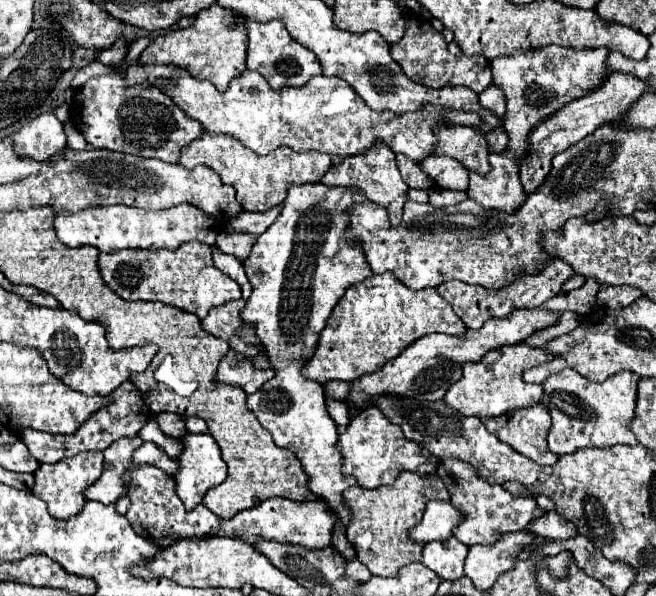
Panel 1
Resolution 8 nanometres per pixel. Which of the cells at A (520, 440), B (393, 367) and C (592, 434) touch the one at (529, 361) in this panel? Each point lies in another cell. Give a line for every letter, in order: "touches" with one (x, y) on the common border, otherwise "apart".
A: touches (510, 410)
B: touches (478, 361)
C: touches (543, 392)

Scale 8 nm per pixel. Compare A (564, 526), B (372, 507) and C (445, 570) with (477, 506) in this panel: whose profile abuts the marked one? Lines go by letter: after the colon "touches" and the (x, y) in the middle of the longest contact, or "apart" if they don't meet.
A: touches (532, 520)
B: touches (444, 485)
C: touches (460, 541)

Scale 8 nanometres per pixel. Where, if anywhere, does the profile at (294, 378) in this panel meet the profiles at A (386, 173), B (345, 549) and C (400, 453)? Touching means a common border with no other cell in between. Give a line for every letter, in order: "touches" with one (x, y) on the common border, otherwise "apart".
A: touches (344, 187)
B: touches (340, 522)
C: touches (341, 459)

